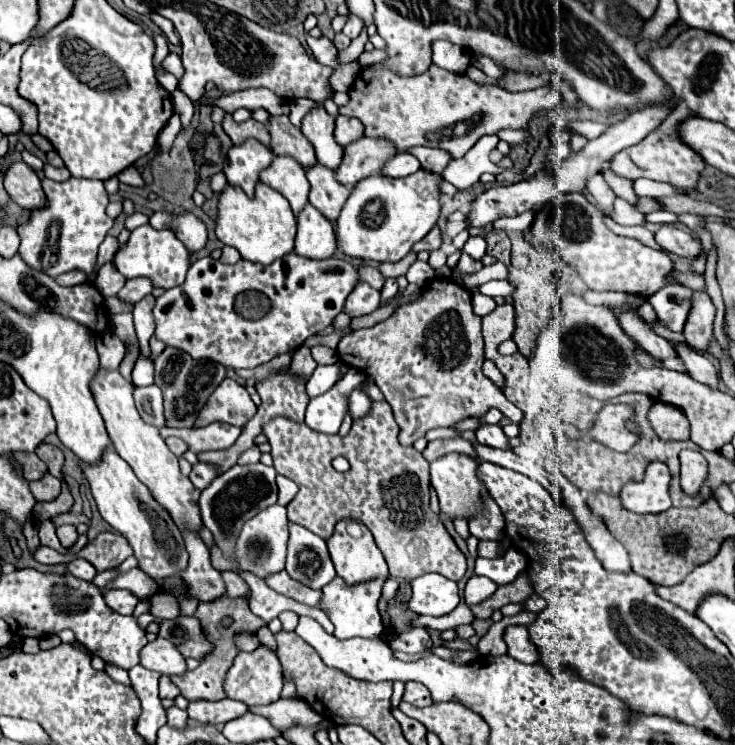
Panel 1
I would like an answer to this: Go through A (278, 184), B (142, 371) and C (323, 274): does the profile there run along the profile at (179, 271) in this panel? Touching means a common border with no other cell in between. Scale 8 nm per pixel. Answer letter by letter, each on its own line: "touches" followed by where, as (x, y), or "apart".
A: apart
B: apart
C: touches (184, 279)

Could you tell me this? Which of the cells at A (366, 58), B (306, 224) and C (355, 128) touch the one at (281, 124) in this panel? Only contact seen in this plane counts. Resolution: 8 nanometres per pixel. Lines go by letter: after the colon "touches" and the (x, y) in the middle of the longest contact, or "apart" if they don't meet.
A: apart
B: apart
C: apart

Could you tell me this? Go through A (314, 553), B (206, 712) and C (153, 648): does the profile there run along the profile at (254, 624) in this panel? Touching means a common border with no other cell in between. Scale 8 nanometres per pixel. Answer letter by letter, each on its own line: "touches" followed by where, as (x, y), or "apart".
A: apart
B: touches (207, 700)
C: touches (177, 674)

